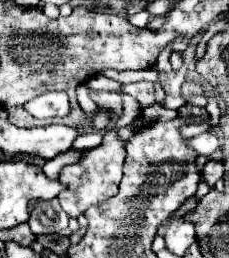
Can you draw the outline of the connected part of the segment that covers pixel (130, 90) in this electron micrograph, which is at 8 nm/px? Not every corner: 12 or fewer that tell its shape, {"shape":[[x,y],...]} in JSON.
{"shape":[[151,82],[127,84],[123,92],[141,108],[155,104]]}

